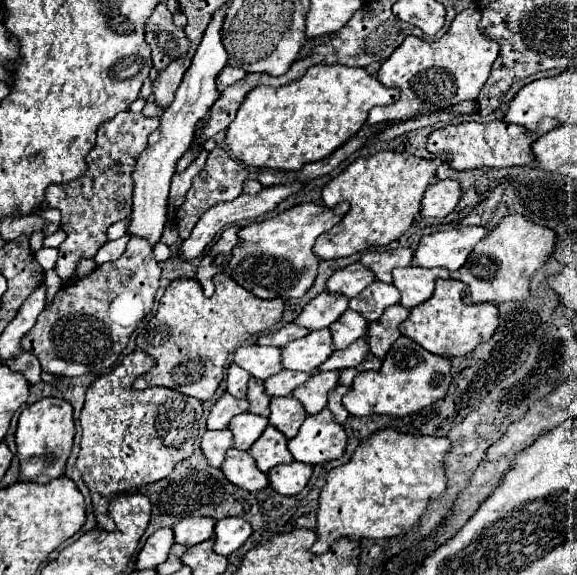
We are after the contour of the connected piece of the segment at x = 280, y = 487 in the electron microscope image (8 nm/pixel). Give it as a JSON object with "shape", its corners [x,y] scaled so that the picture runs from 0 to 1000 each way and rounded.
{"shape":[[[508,802],[501,809],[484,809],[484,812],[470,816],[463,826],[466,826],[466,843],[480,857],[515,861],[539,833],[539,823],[542,823],[542,809]]]}

